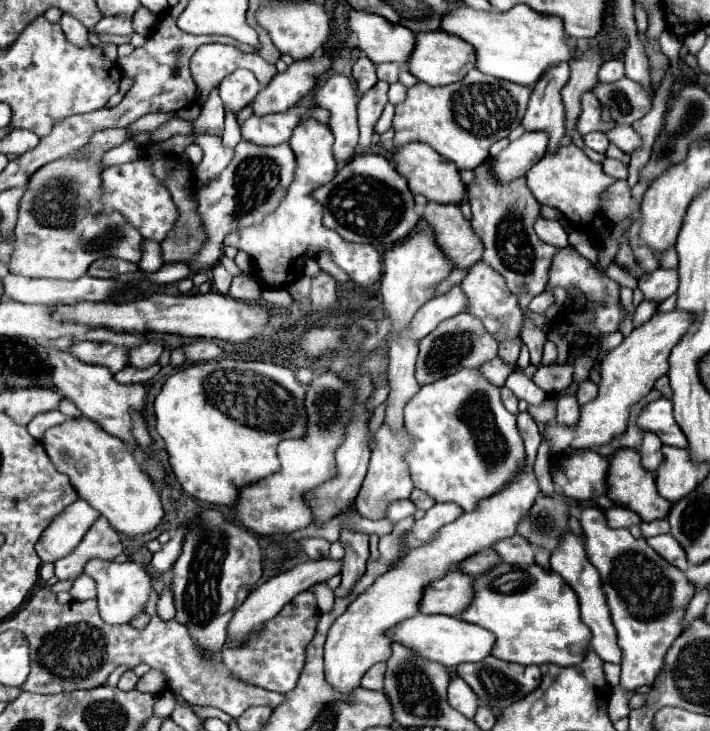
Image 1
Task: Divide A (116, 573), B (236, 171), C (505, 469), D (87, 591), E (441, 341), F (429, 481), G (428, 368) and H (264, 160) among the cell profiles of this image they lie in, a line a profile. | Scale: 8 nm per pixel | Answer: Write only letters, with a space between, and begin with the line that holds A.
A
B H
C F
D
E G

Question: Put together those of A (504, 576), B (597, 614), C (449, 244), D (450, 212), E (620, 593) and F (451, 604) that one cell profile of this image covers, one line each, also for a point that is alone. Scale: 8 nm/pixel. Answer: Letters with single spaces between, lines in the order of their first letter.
A
B
C D
E
F

